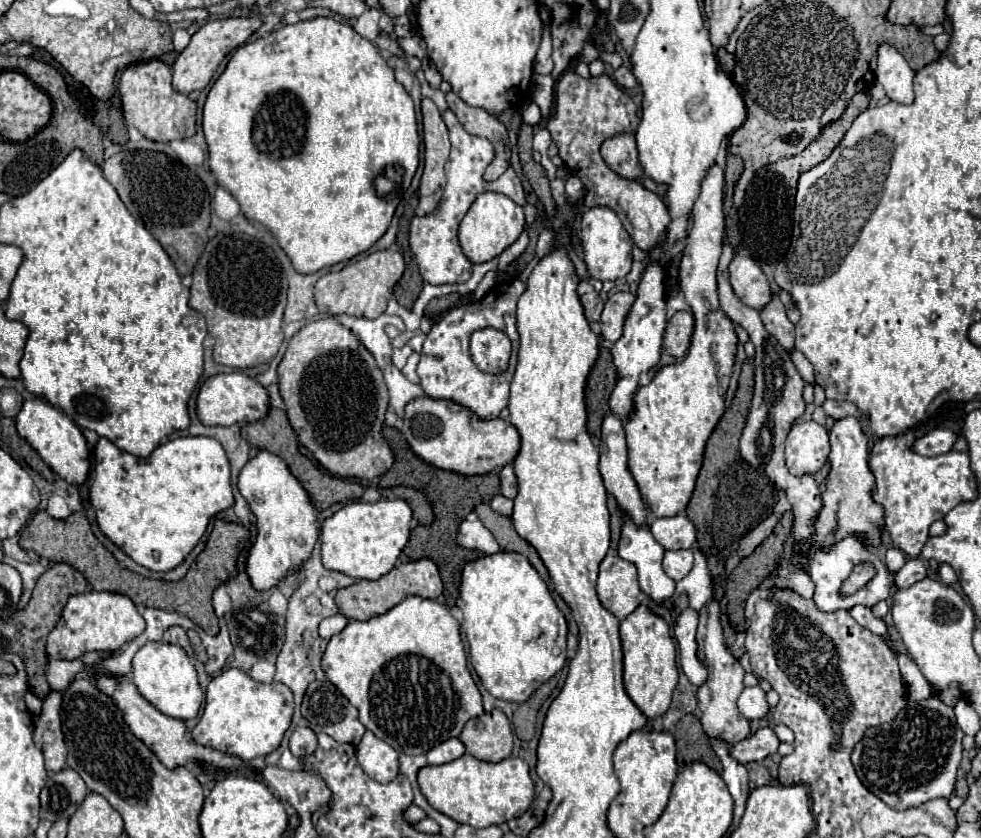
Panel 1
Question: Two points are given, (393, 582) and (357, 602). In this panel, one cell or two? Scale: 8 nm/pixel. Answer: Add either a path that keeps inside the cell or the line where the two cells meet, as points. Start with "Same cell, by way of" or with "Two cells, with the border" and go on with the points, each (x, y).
Same cell, by way of (366, 608)

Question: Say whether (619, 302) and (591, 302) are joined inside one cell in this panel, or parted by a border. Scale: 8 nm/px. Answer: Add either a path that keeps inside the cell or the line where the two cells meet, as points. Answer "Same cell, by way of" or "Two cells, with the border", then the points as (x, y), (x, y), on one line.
Two cells, with the border (599, 321), (600, 315), (604, 310), (605, 299)

